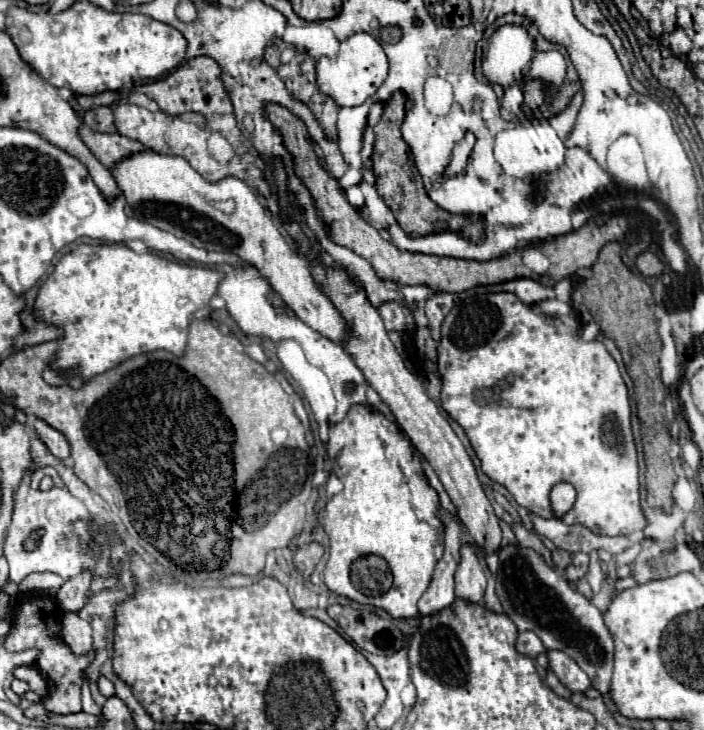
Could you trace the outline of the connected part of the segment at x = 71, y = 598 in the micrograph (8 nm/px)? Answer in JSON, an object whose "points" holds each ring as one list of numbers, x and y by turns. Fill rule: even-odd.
{"points":[[88,568,88,570,82,570,76,578,64,582,64,586,60,588,60,592,56,596,58,604,62,606,62,610,78,612,84,606,92,578,94,578,94,570]]}

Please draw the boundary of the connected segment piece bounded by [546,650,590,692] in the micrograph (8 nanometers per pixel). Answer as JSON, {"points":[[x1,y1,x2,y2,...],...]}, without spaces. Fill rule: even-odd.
{"points":[[548,650,548,660,550,660,550,670,558,676,558,680,572,692,584,692,590,688,590,678,582,672,582,668,568,658,568,654,560,650]]}

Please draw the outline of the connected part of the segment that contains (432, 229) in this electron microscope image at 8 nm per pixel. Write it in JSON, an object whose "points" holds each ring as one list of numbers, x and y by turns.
{"points":[[398,90,384,104,384,114,380,122,374,126,376,140,374,140,374,152,372,152,372,162,374,162,372,170,376,176,376,190,384,198,384,202,390,204,388,208,394,212,398,224,402,226,406,234,428,236,428,234,438,234,438,232,460,232,466,218,460,214,450,214,442,210,428,198,428,194,420,194,414,180,402,170,402,166,410,158,410,148,402,140,402,134,400,134,400,124,404,120,404,114,406,114,406,94]]}

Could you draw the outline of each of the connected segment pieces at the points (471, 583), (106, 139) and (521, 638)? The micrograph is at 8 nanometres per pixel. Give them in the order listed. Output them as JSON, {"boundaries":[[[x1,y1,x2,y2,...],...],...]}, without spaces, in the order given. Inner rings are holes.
{"boundaries":[[[464,542,460,548,460,566,456,570,456,596,482,602,484,588,486,588,486,574,478,558,478,546,472,542]],[[88,126,80,128,80,138,106,168,114,168,124,158,146,150,140,142,130,140,122,134,100,134,92,132]],[[526,630,526,632,520,632,520,634,518,634,516,650,518,650,520,654,530,656,530,658,536,658,538,654,546,652,546,648,544,648,544,644,540,642,540,638,538,638,534,632,530,632,530,630]]]}

